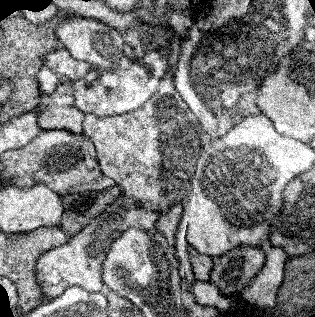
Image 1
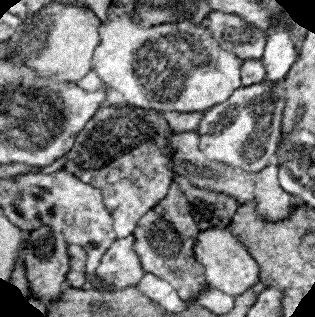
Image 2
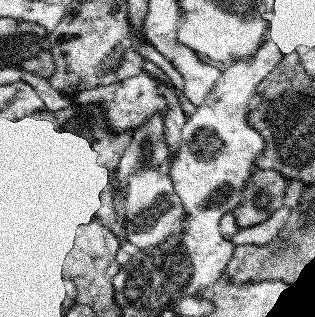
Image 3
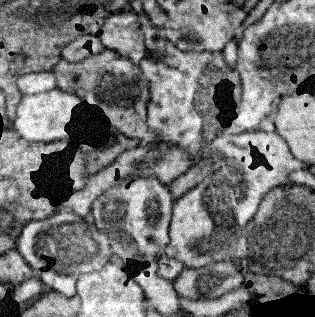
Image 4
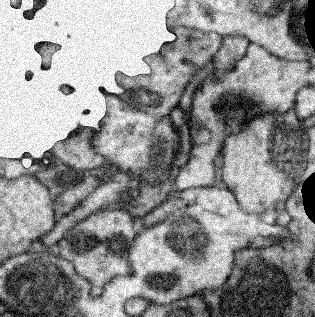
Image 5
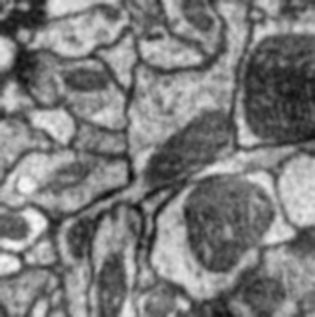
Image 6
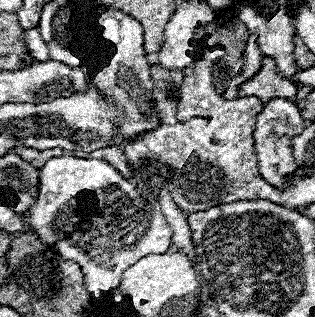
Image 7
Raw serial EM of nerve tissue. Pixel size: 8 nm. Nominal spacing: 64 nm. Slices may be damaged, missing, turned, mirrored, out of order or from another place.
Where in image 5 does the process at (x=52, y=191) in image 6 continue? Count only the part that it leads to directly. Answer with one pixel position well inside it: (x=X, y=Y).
(x=137, y=195)

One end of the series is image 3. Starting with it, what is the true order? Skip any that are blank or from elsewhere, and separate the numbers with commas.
3, 5, 4, 2, 1, 7, 6

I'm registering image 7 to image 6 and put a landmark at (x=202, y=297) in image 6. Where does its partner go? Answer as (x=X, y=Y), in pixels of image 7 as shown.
(x=21, y=217)

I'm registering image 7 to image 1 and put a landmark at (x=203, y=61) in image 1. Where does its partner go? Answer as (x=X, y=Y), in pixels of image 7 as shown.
(x=272, y=231)

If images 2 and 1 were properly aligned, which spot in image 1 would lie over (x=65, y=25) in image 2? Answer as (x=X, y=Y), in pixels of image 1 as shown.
(x=306, y=102)

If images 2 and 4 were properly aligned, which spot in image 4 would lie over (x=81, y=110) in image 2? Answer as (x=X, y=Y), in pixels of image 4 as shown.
(x=254, y=96)

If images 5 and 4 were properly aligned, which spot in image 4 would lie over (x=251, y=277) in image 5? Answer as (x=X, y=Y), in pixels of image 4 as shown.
(x=277, y=210)

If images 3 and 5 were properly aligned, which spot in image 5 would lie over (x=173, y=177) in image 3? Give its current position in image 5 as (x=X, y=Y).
(x=138, y=230)

